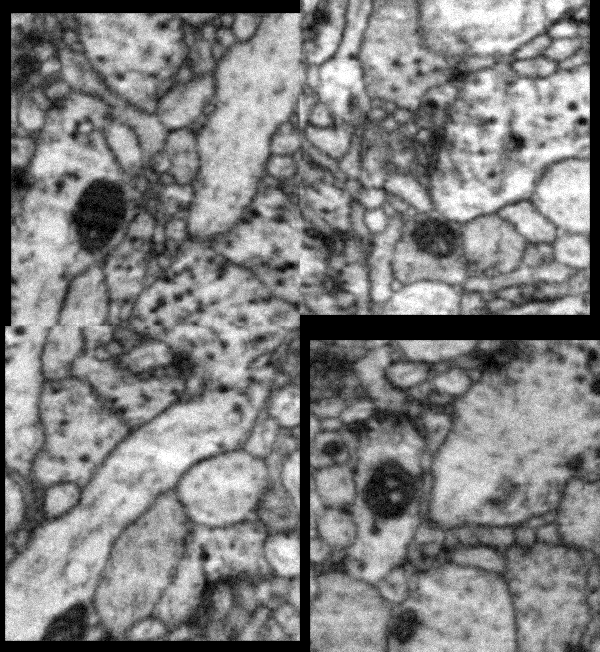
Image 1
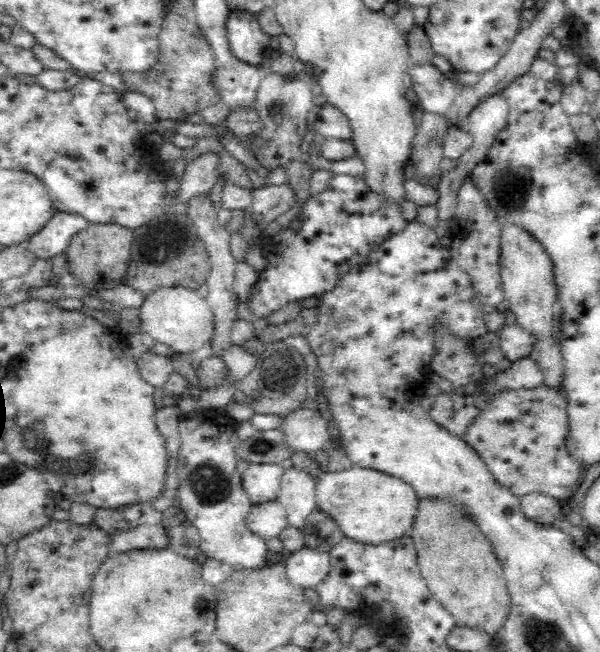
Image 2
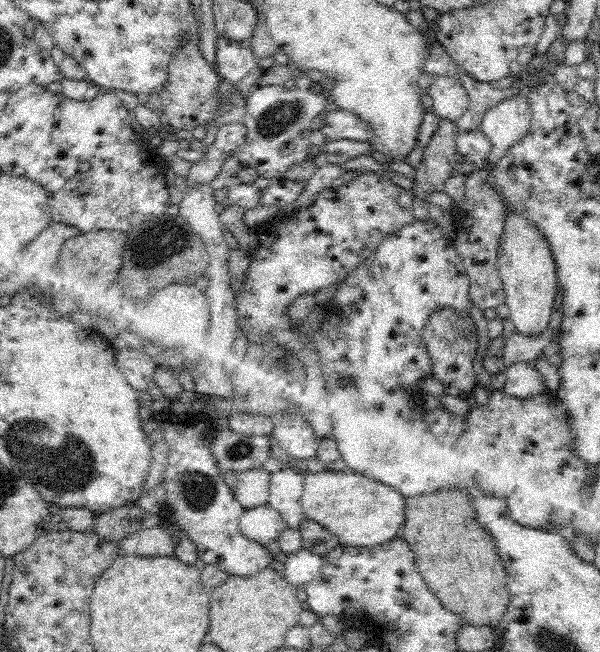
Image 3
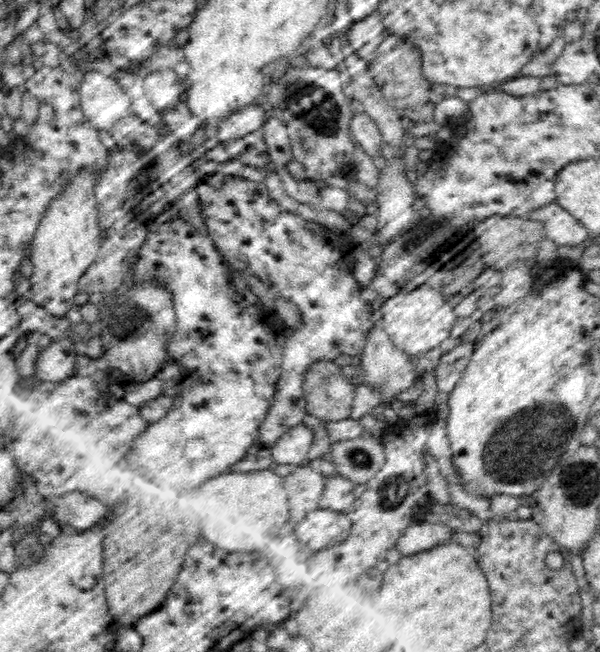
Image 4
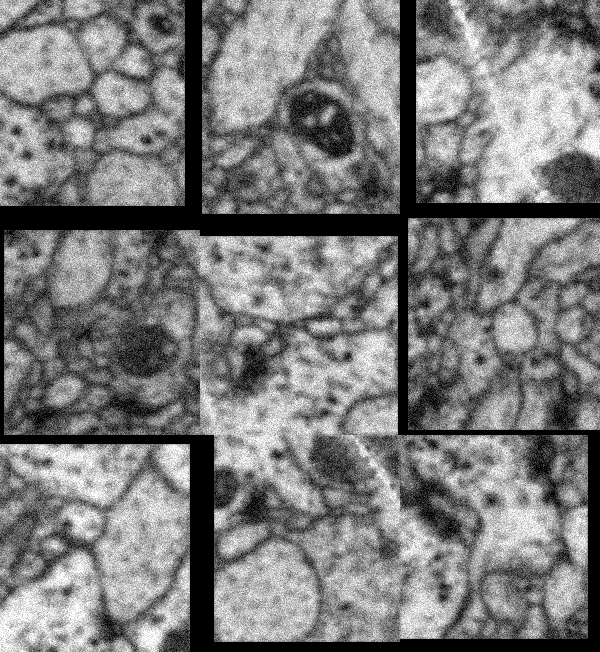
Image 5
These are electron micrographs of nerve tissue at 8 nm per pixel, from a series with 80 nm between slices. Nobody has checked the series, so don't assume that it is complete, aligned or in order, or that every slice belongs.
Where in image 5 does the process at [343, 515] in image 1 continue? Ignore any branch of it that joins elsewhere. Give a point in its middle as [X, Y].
[117, 97]

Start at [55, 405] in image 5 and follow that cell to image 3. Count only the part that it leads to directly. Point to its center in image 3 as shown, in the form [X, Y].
[523, 380]

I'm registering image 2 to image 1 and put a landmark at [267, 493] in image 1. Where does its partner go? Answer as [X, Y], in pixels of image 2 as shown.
[330, 511]

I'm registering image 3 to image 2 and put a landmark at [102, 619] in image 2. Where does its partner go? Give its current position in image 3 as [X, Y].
[101, 629]

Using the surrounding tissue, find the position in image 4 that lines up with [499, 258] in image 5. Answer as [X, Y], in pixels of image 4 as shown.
[86, 25]

